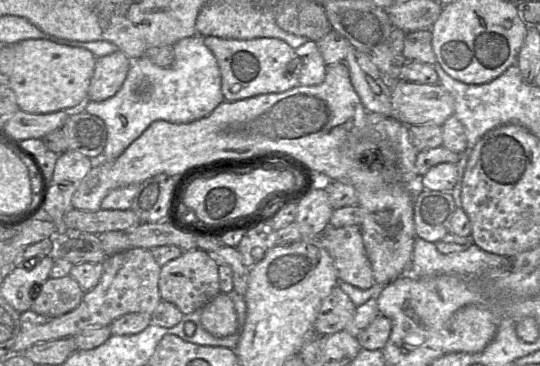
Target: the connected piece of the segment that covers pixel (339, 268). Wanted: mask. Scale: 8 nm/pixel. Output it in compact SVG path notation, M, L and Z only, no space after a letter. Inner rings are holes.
M353 225L353 226L347 226L347 227L341 227L341 228L332 228L332 227L329 226L317 239L307 239L307 240L318 241L320 246L323 247L324 249L326 249L329 252L330 256L332 257L332 259L334 261L334 266L335 266L337 277L338 277L339 281L347 282L347 283L349 283L353 286L356 286L359 289L369 289L371 286L373 286L373 284L376 283L375 280L374 280L374 276L373 276L372 266L371 266L371 263L368 259L366 249L365 249L365 246L364 246L360 226Z

